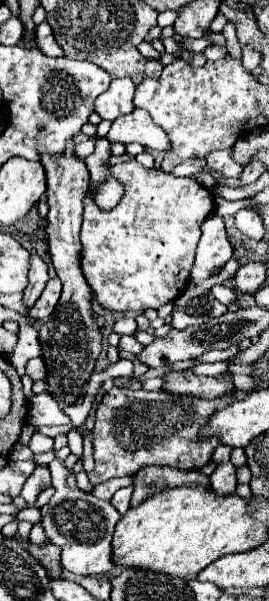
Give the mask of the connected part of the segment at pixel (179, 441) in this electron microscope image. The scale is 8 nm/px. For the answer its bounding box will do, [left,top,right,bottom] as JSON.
[94,386,248,484]

